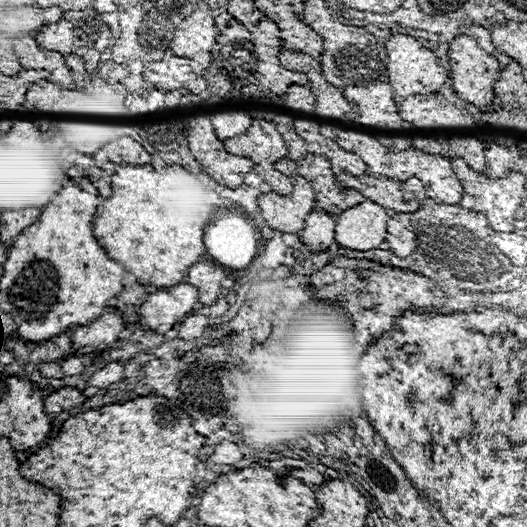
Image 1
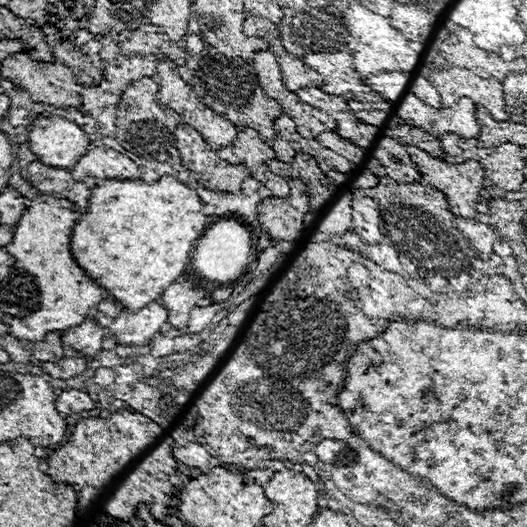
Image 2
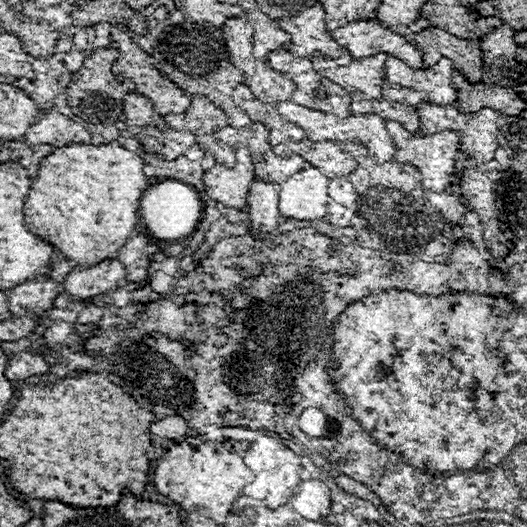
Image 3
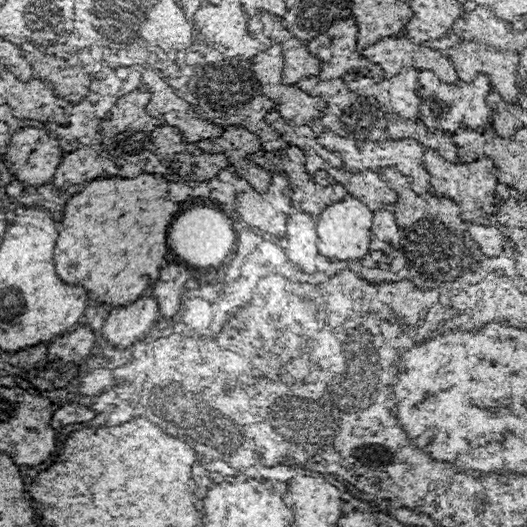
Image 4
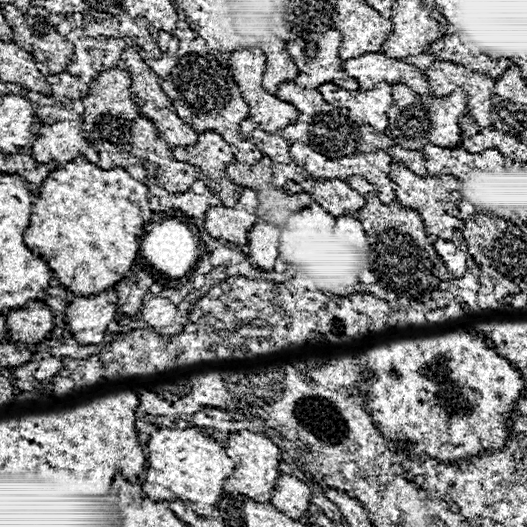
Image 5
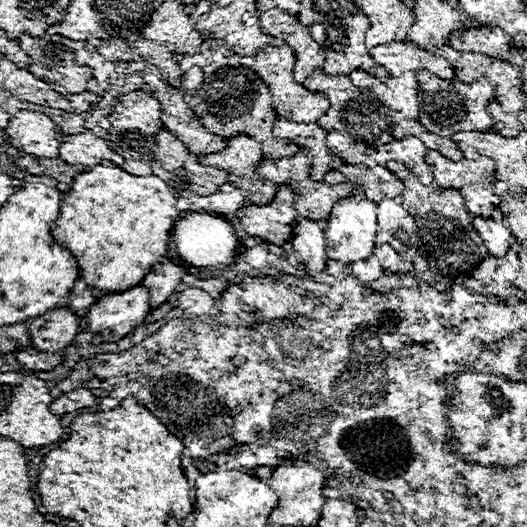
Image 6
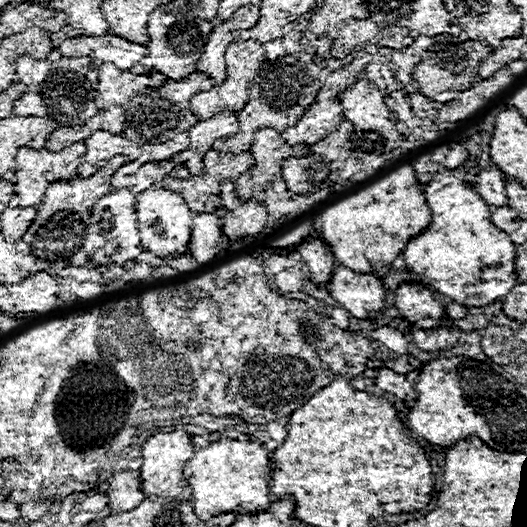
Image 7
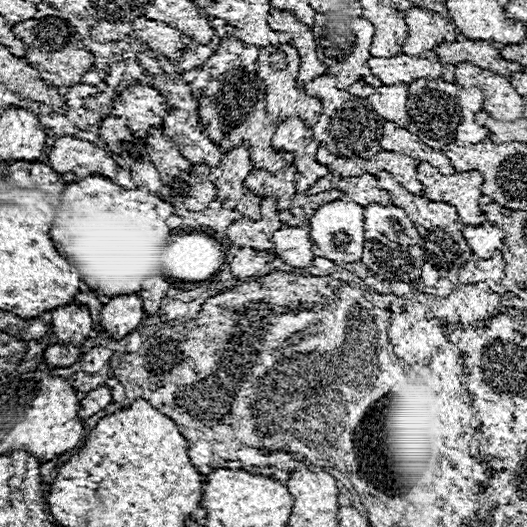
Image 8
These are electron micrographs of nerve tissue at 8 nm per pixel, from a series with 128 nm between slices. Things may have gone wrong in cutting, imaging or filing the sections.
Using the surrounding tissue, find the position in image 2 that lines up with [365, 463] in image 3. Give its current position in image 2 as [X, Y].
[388, 489]

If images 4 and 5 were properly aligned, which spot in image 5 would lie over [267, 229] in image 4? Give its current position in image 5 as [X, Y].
[232, 238]

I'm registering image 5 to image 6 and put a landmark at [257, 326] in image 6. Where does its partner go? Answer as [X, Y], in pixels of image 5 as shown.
[212, 333]

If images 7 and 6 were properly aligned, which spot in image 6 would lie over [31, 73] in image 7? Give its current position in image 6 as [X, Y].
[477, 93]

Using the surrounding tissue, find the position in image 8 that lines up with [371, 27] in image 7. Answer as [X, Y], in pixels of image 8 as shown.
[140, 26]

